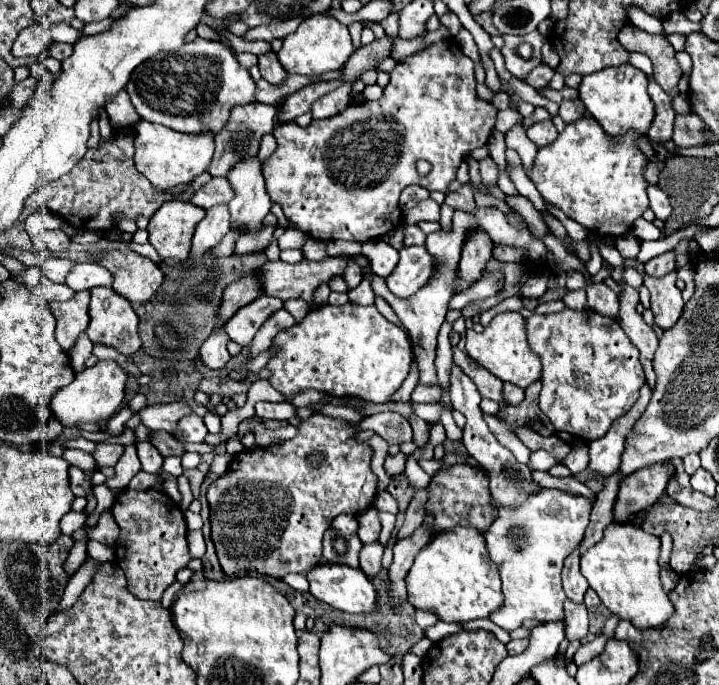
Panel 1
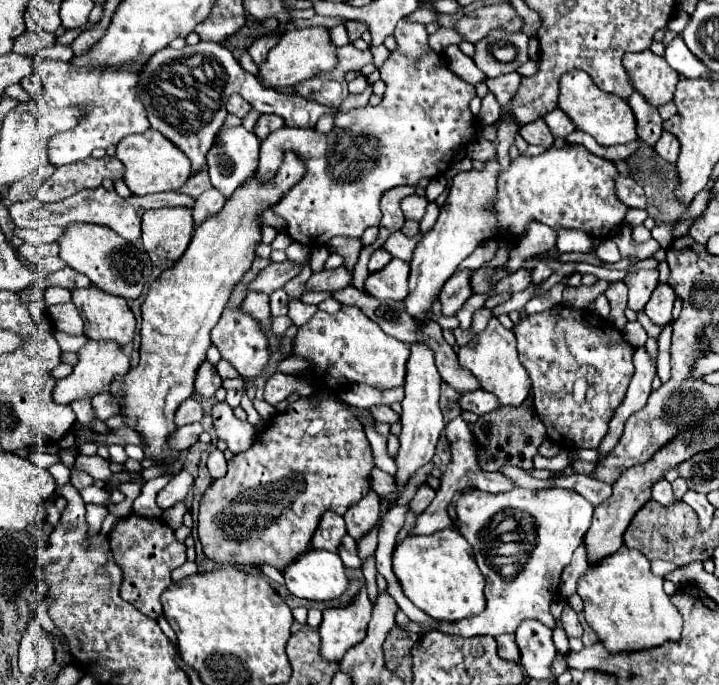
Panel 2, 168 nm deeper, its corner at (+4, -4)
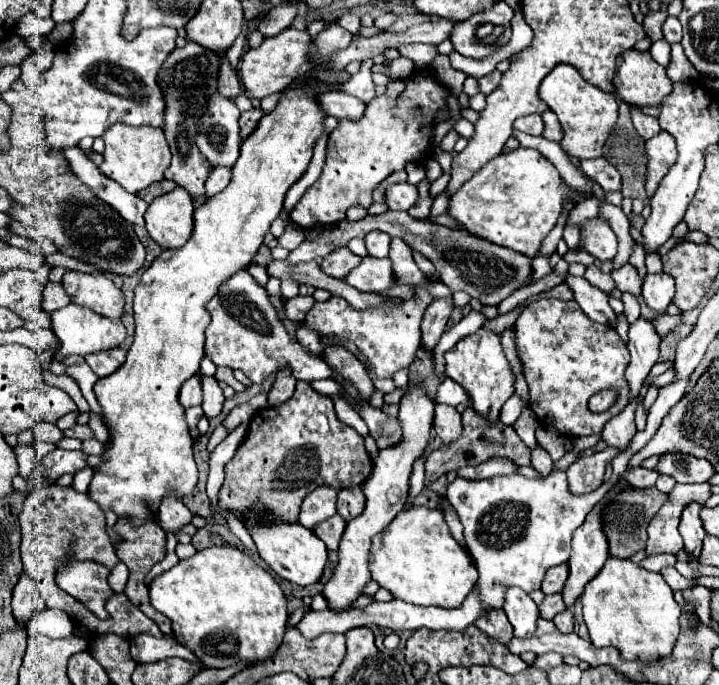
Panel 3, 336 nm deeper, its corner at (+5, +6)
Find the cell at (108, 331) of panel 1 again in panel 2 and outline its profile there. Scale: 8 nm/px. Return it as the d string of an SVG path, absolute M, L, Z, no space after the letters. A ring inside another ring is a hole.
M97 287L75 289L73 303L85 321L85 335L89 339L113 341L125 347L135 335L135 317L127 305L127 299L107 295Z

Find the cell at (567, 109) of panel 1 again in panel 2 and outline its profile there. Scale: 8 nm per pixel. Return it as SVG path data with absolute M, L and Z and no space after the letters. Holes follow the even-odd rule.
M559 107L557 109L553 109L551 113L547 113L545 117L543 117L543 121L549 125L549 129L551 129L551 133L555 135L555 137L567 137L569 133L573 133L575 131L575 125L573 125L573 121L565 115L565 111L561 111Z

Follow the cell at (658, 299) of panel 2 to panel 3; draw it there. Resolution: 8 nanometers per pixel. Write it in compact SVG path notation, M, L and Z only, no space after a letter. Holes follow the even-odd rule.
M648 273L642 283L642 297L654 311L666 311L674 297L674 279L666 273Z

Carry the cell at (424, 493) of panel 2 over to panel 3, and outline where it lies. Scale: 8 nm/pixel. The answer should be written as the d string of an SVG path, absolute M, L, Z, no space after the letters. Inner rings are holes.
M470 407L462 415L462 427L464 427L462 435L456 441L442 445L428 455L428 459L426 459L426 481L436 481L440 475L444 475L452 469L460 469L466 465L480 465L492 457L504 457L516 465L530 465L530 449L516 435L514 427L506 427L500 421L490 425L488 421L482 421L482 417L478 417L474 413L474 409L470 409Z

